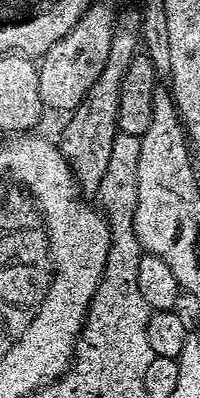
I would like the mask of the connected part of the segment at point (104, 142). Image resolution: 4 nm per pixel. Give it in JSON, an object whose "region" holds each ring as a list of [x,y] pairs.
{"region":[[[119,26],[108,45],[108,62],[96,77],[92,89],[80,101],[80,105],[69,112],[62,132],[56,136],[56,142],[64,161],[78,182],[79,192],[86,197],[97,196],[100,181],[104,181],[104,169],[108,169],[108,156],[112,153],[112,141],[119,135],[118,109],[122,100],[122,82],[128,65],[132,65],[135,55],[140,51],[140,35],[130,27]]]}

